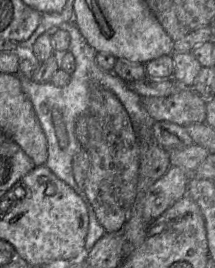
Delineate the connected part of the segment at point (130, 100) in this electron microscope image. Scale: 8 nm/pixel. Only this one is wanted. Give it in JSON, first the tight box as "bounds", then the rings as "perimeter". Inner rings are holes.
{"bounds":[17,23,155,252],"perimeter":[[[70,23],[67,25],[66,30],[70,35],[69,51],[75,59],[75,71],[71,74],[70,81],[66,86],[57,87],[51,82],[36,83],[19,73],[17,73],[17,76],[21,82],[23,92],[28,96],[33,105],[38,122],[47,139],[48,158],[45,166],[87,202],[89,221],[84,249],[88,252],[106,232],[98,222],[95,212],[89,205],[83,189],[75,182],[72,173],[72,160],[74,155],[81,150],[78,140],[75,137],[77,119],[88,109],[92,89],[97,85],[101,85],[117,96],[129,115],[136,136],[147,145],[155,144],[152,131],[152,126],[155,122],[150,118],[143,107],[142,97],[131,90],[127,86],[127,83],[116,74],[103,71],[99,68],[95,61],[96,50],[87,43],[78,27],[74,23]]]}

